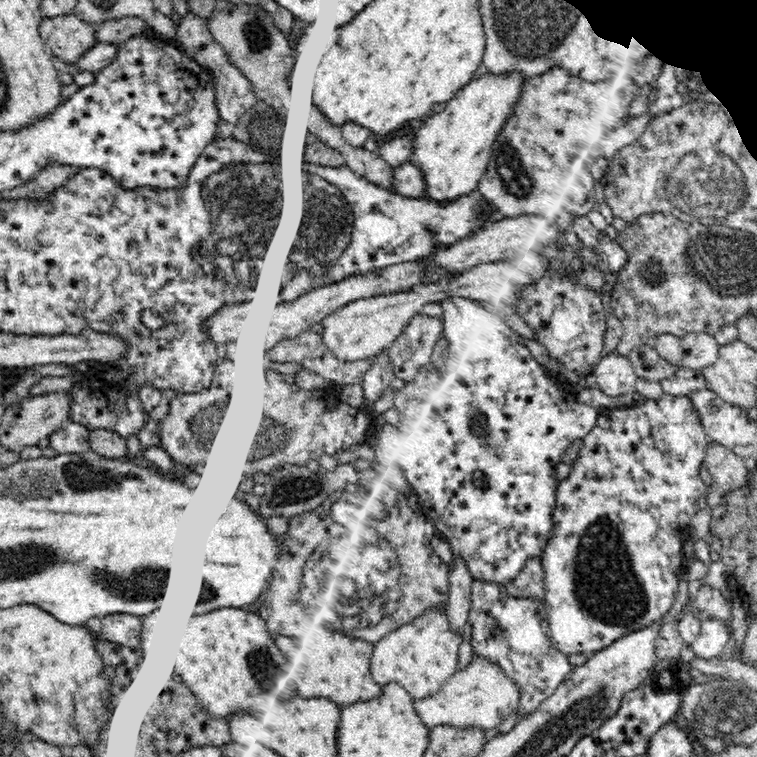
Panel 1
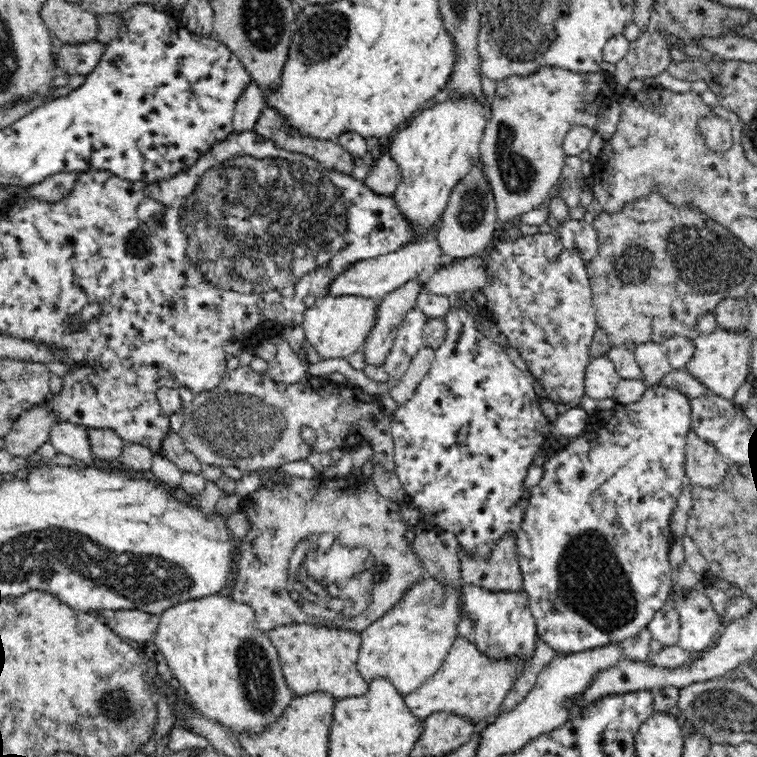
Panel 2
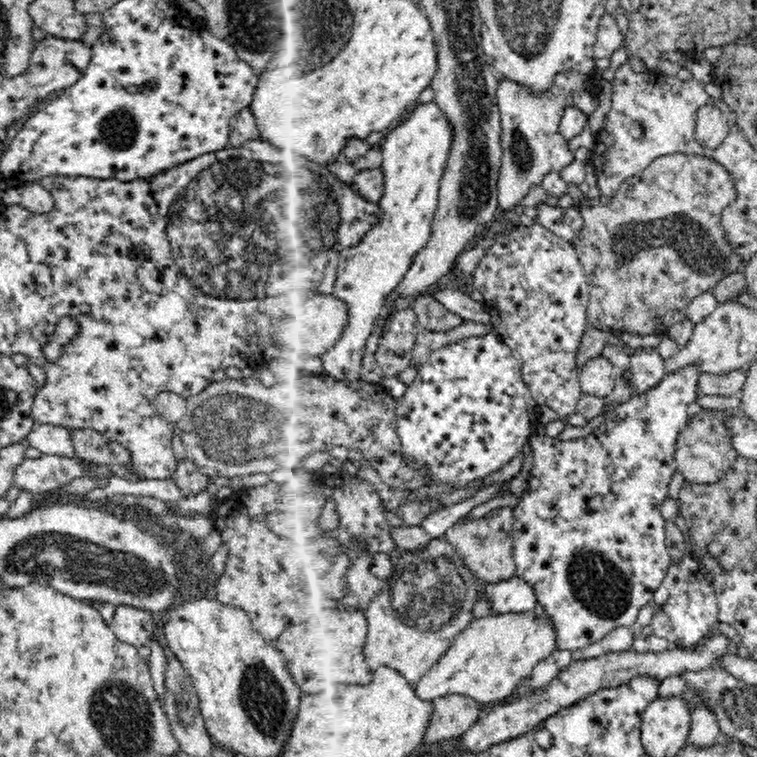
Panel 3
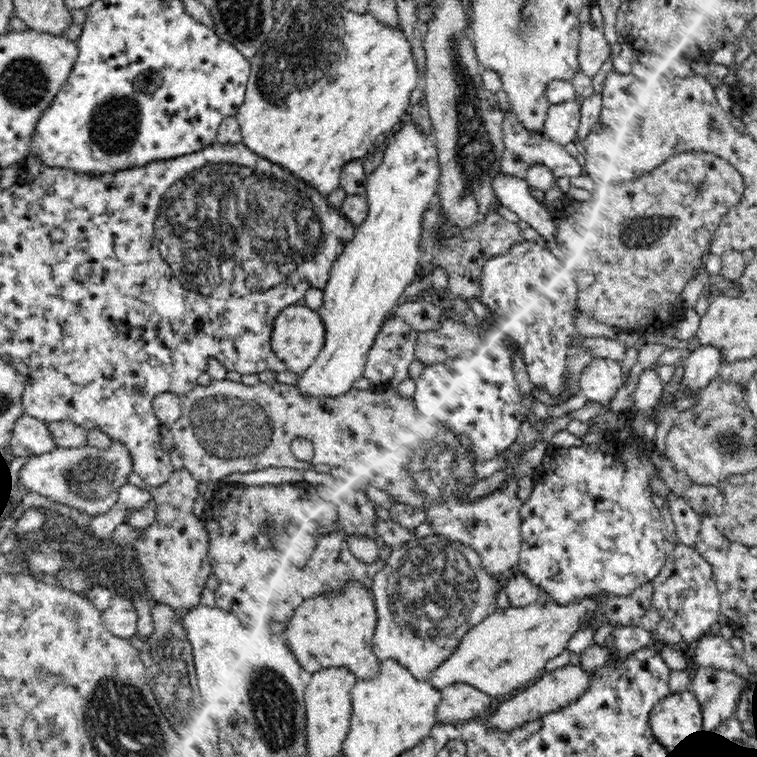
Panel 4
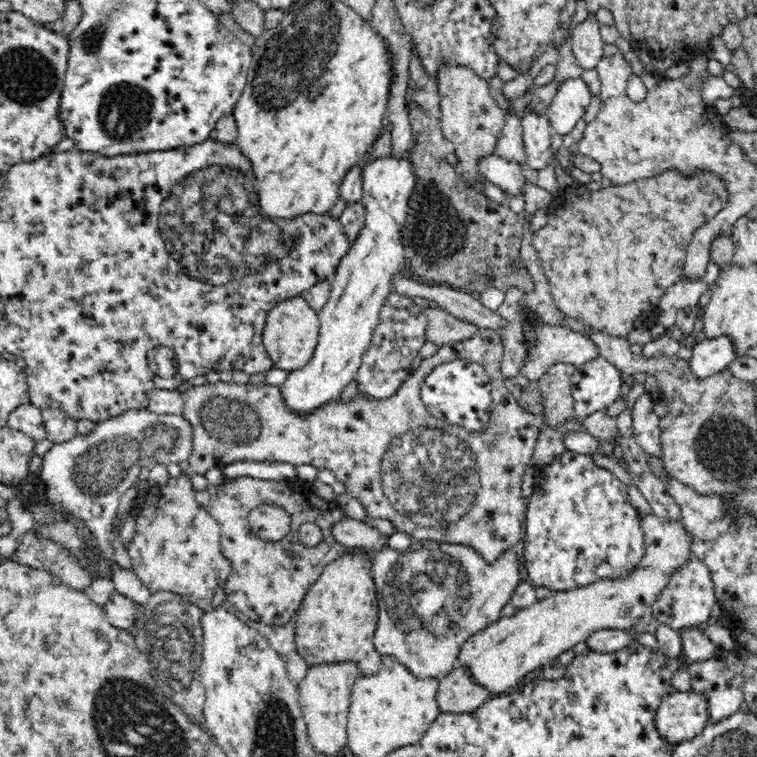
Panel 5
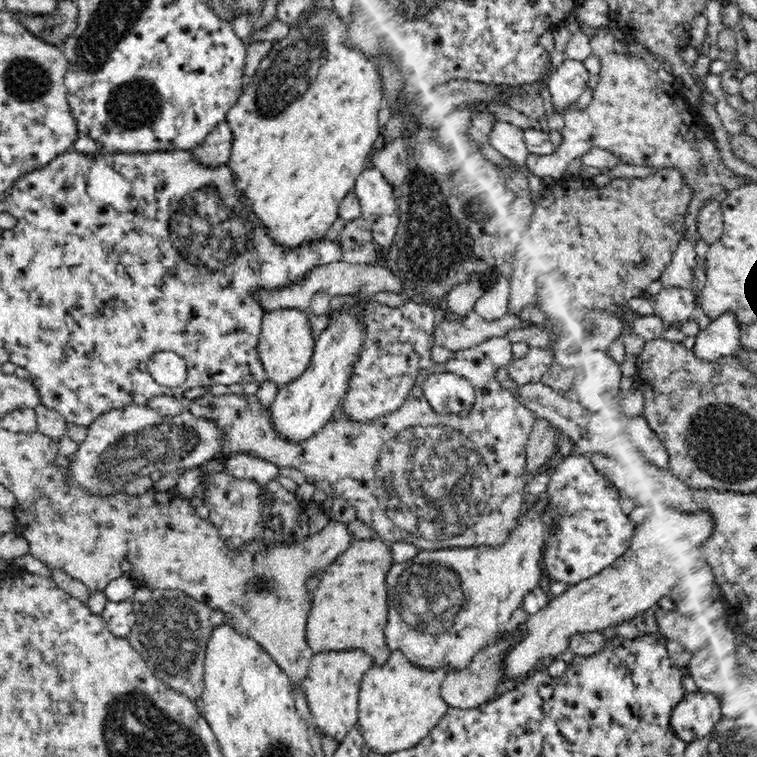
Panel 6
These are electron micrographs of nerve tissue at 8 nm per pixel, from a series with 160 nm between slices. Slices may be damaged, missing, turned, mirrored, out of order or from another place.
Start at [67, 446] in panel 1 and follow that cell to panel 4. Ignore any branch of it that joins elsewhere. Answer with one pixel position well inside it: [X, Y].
[32, 433]

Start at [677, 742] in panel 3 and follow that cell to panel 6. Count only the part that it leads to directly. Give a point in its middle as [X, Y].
[694, 717]

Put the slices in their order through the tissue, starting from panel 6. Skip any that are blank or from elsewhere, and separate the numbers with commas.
6, 5, 4, 3, 2, 1

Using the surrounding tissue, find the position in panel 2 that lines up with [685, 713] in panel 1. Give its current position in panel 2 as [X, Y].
[670, 714]

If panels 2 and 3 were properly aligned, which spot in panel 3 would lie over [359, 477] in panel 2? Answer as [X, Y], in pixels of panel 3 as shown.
[359, 471]

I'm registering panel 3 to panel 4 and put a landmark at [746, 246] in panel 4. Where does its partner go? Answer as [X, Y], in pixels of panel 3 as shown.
[742, 245]

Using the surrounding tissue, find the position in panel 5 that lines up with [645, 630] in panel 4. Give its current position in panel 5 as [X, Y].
[641, 635]

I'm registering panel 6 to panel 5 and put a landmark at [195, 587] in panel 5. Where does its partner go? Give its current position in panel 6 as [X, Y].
[198, 593]

